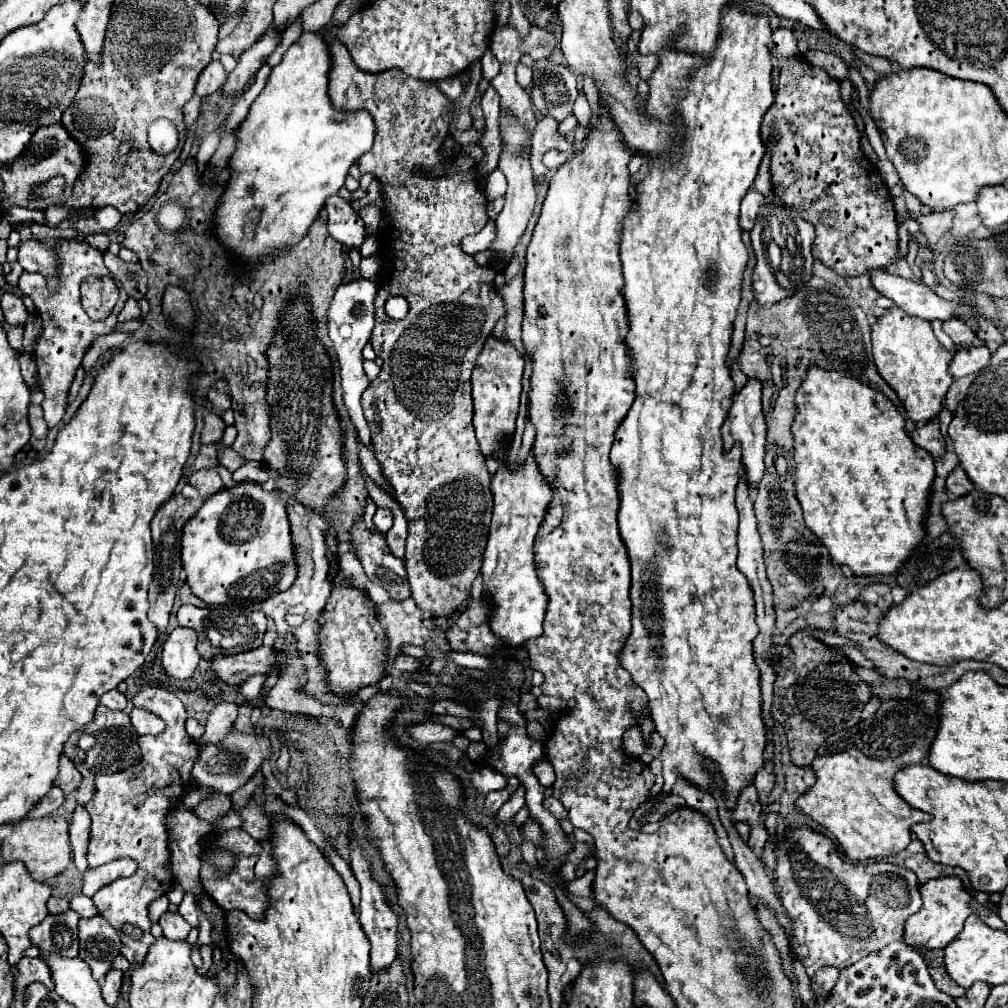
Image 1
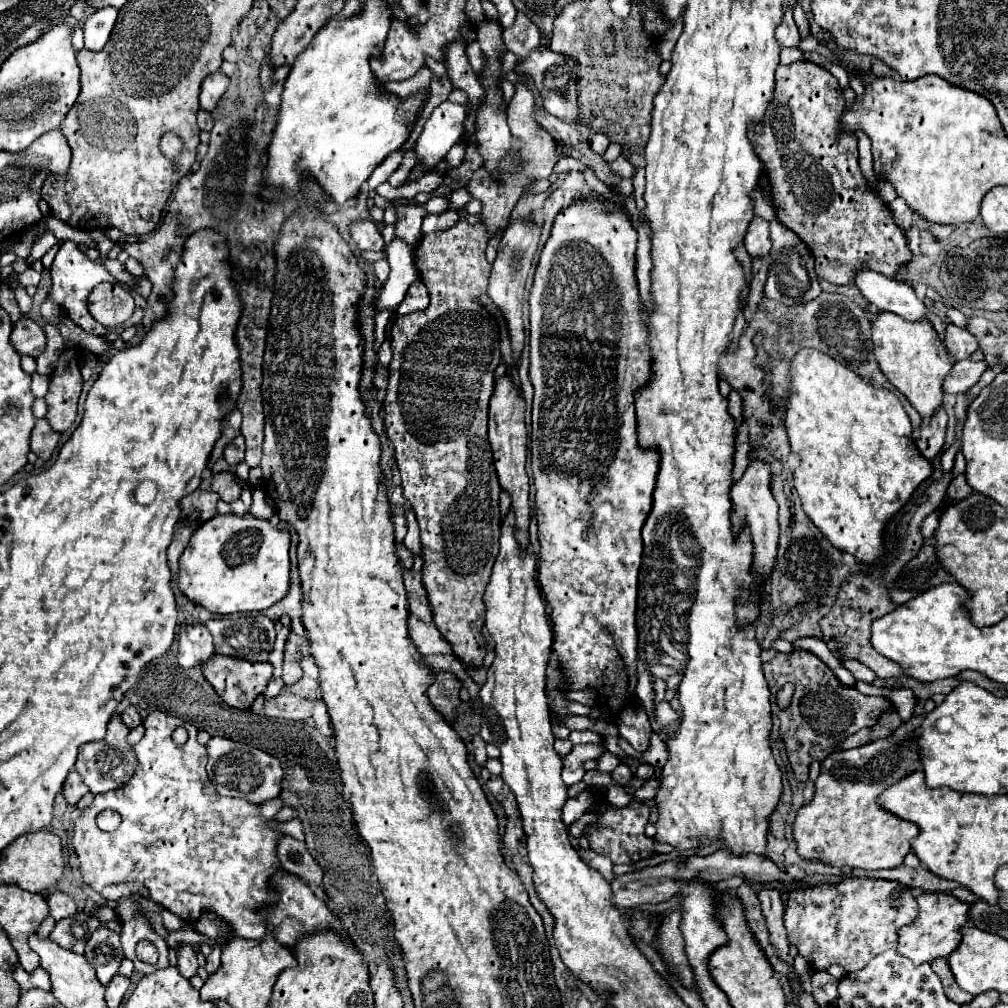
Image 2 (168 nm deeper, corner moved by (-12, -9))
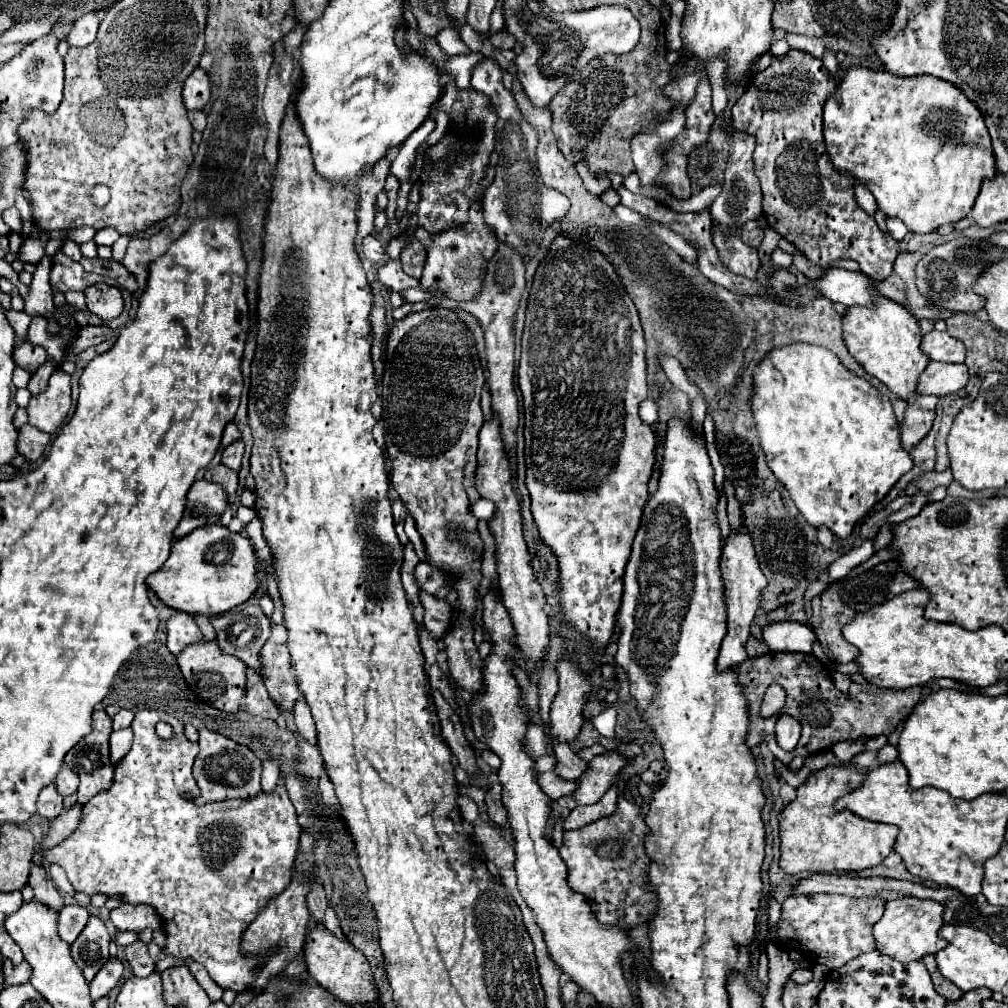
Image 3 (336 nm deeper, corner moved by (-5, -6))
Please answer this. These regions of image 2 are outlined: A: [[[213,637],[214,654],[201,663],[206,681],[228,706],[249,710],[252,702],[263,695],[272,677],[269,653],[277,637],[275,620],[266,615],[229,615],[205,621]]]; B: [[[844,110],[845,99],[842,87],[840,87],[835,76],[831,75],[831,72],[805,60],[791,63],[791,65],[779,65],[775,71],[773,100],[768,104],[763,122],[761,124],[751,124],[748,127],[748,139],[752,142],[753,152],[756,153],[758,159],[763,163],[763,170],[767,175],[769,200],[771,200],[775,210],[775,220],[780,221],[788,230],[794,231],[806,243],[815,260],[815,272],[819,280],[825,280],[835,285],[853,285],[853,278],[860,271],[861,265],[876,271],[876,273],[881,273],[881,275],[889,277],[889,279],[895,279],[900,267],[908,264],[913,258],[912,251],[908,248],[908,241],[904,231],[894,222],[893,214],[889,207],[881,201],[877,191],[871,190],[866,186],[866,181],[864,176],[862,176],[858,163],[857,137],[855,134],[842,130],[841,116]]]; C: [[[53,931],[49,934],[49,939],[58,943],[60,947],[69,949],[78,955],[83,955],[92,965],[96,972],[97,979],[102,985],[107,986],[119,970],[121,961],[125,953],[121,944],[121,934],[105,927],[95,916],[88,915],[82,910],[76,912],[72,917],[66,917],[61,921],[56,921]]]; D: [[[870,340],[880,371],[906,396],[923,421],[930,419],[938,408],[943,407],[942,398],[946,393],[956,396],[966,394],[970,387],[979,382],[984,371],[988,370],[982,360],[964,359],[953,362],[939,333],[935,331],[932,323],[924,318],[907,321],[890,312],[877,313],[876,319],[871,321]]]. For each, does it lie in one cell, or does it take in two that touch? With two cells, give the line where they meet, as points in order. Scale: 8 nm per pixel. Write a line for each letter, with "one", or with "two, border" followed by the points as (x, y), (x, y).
A: two, border (214, 652), (228, 654), (245, 660), (268, 662)
B: one
C: two, border (102, 923), (89, 935), (85, 943), (84, 953)
D: two, border (953, 362), (941, 384), (944, 394)

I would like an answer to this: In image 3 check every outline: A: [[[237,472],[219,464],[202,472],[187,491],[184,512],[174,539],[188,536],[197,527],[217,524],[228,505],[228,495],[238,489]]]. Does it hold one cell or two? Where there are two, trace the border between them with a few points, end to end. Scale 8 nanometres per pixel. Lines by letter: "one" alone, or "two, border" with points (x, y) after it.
A: two, border (201, 477), (216, 483), (227, 495)

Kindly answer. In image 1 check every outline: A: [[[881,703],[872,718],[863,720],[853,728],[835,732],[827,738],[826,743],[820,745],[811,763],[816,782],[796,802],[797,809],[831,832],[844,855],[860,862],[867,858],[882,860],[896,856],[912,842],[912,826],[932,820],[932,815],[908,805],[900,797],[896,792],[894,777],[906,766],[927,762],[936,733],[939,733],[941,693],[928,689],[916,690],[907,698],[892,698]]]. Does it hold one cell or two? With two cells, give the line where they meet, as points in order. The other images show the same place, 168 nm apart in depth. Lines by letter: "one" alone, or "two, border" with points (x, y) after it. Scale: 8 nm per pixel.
A: one

